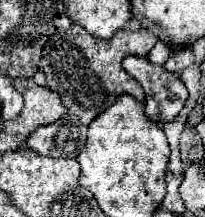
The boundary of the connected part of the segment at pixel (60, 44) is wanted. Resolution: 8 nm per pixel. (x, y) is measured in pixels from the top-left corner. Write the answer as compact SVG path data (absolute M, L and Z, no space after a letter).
M74 24L70 28L70 38L48 40L48 46L44 46L40 68L44 70L46 86L58 92L66 104L66 110L78 116L80 122L84 122L84 126L88 126L98 114L102 114L108 106L112 106L116 98L124 92L144 102L142 86L134 78L124 74L122 60L128 54L148 56L154 44L156 44L156 36L150 34L148 30L138 30L138 32L118 30L110 40L100 40L100 38L90 36L84 28Z

